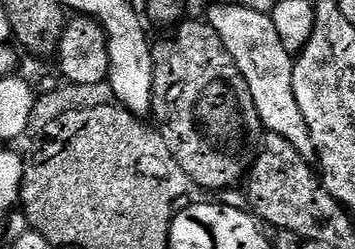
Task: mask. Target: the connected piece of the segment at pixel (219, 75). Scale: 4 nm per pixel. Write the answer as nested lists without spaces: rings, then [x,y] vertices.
[[[191,19],[174,25],[173,31],[167,34],[172,36],[154,41],[151,50],[153,98],[150,115],[155,116],[154,127],[159,129],[165,146],[169,146],[169,154],[173,154],[177,166],[189,174],[196,189],[231,188],[246,177],[253,163],[253,153],[261,136],[259,115],[253,106],[249,86],[241,70],[237,70],[237,62],[233,62],[229,50],[225,50],[225,42],[221,42],[217,30],[213,30],[206,19]]]

